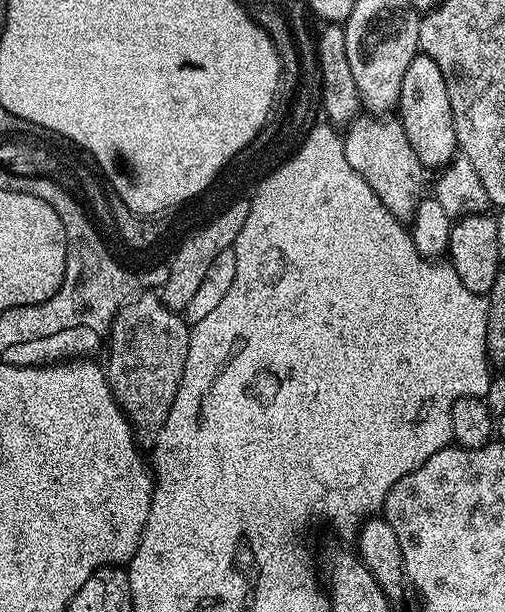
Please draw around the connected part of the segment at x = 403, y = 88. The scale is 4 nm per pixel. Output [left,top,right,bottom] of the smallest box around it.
[396,54,458,169]

